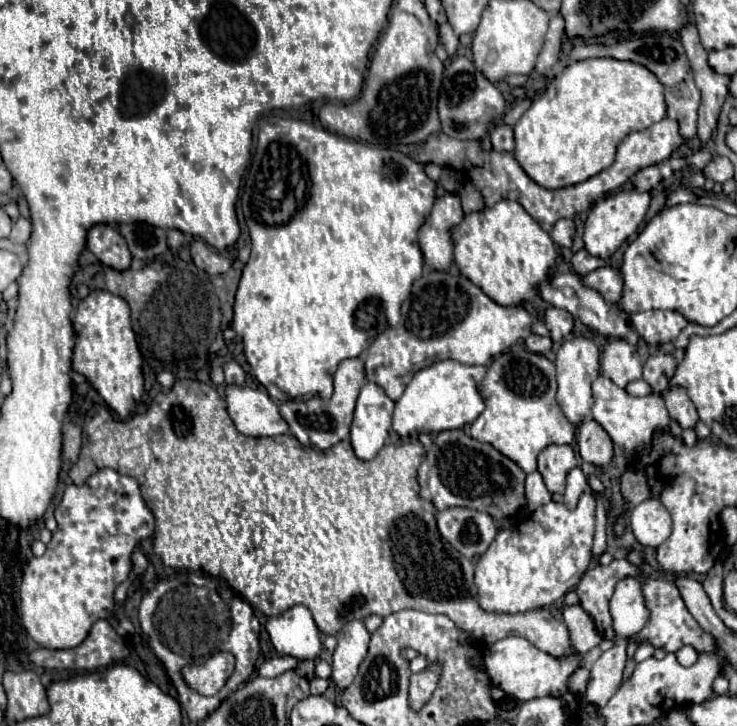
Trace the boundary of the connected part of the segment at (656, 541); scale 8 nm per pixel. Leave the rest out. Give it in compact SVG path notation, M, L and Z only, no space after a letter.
M650 498L630 512L630 526L642 546L658 548L670 536L672 520L664 504L658 498Z

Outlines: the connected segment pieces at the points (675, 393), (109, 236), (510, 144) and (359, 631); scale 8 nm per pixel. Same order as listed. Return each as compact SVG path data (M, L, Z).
M670 388L664 392L666 408L670 412L670 418L680 424L680 428L694 428L698 422L698 412L690 398L686 396L684 388Z
M108 224L92 226L88 232L88 250L102 264L106 264L114 270L130 268L132 254L116 226L108 226Z
M496 126L492 130L492 146L496 152L512 152L514 150L514 132L510 126Z
M362 620L348 622L336 634L338 646L334 650L332 660L332 682L338 688L346 688L354 680L360 662L366 658L370 636L372 634L366 630Z

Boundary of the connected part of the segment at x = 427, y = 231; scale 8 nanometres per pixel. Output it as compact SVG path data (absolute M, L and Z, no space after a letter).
M452 192L436 198L424 226L418 230L418 242L424 260L434 270L448 270L452 262L452 238L450 228L464 218L460 198Z

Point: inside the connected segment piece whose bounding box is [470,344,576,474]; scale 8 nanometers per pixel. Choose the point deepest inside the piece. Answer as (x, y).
(521, 418)

